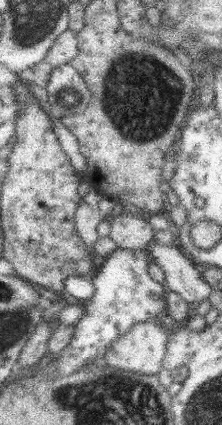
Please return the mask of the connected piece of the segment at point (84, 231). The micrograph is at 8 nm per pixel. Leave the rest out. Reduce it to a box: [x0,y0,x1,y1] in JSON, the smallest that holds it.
[74,187,104,253]

